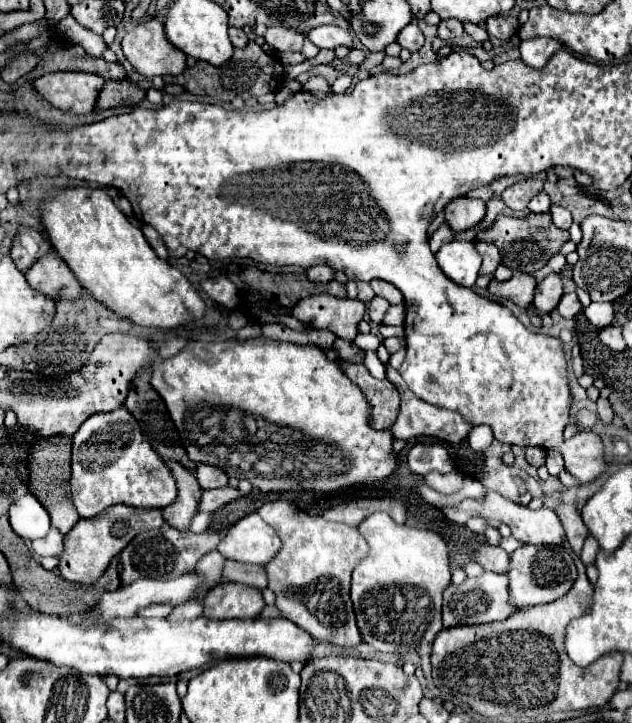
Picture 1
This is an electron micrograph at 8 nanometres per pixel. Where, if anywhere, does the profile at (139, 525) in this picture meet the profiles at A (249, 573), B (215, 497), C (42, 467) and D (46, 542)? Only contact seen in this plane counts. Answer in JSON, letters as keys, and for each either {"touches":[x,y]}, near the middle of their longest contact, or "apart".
{"A":"apart","B":"apart","C":{"touches":[72,526]},"D":{"touches":[62,546]}}

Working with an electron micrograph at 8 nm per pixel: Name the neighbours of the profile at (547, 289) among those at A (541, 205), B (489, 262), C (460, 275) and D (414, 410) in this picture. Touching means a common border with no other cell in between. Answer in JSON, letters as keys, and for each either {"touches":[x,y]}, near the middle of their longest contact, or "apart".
{"A":"apart","B":"apart","C":"apart","D":"apart"}

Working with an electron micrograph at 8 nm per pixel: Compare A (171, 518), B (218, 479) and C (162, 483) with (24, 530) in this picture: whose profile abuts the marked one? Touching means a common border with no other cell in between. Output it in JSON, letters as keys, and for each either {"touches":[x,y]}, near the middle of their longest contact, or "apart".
{"A":"apart","B":"apart","C":"apart"}

